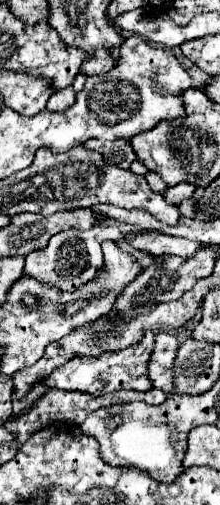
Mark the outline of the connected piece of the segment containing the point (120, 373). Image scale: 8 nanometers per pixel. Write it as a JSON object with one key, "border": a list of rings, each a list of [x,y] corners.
{"border":[[[146,332],[142,336],[142,342],[136,342],[134,346],[128,346],[118,352],[106,352],[100,354],[100,358],[70,358],[66,366],[58,366],[58,370],[52,370],[46,378],[42,378],[42,384],[50,388],[62,388],[62,390],[78,390],[88,392],[92,396],[102,396],[116,390],[150,390],[152,384],[146,376],[150,352],[154,348],[154,334]]]}

